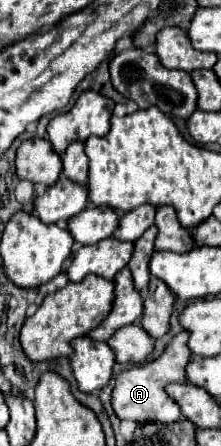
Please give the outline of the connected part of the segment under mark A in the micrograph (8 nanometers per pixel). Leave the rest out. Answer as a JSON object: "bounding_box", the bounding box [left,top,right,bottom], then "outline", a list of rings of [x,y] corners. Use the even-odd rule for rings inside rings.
{"bounding_box":[113,330,191,424],"outline":[[[185,330],[179,332],[169,342],[165,352],[157,360],[153,360],[149,364],[143,364],[143,366],[135,366],[131,370],[125,370],[115,378],[113,410],[121,420],[129,418],[129,420],[135,420],[135,422],[141,422],[141,424],[143,422],[171,424],[175,420],[181,420],[181,410],[177,408],[177,404],[173,404],[173,400],[169,400],[169,396],[165,392],[165,386],[171,384],[171,382],[185,382],[187,380],[185,366],[191,360],[187,340],[189,340],[189,332],[185,332]]]}

